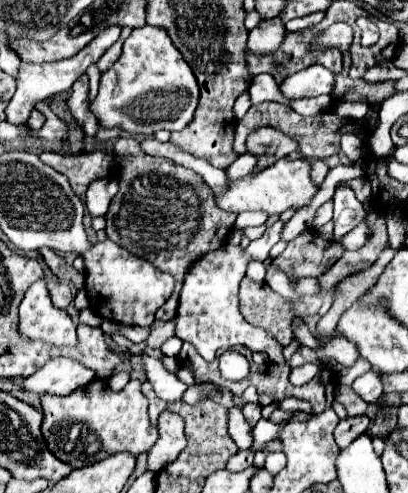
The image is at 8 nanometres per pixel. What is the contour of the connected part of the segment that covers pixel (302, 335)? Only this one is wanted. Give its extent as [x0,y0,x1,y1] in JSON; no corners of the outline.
[292,318,320,348]

